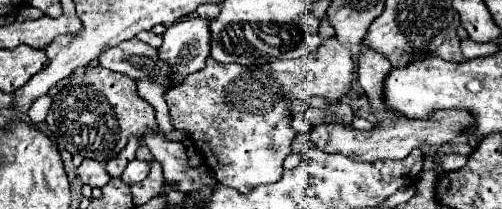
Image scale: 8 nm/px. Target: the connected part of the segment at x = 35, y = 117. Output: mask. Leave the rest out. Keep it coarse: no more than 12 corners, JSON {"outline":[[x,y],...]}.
{"outline":[[38,98],[28,110],[33,124],[45,121],[52,98]]}

